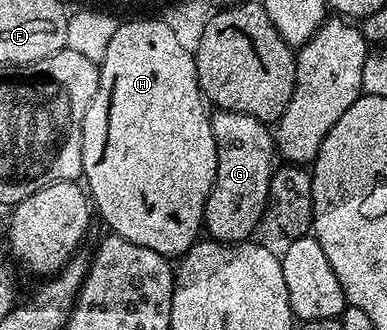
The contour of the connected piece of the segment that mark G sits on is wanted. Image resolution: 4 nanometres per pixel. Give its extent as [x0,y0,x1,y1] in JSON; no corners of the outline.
[202,109,276,245]

